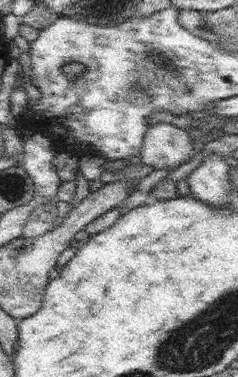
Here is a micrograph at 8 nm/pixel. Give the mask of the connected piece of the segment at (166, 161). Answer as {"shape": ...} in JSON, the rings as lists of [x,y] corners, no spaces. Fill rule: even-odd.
{"shape":[[[166,118],[150,126],[144,134],[140,158],[153,170],[177,168],[189,160],[193,152],[193,140],[189,133]]]}

